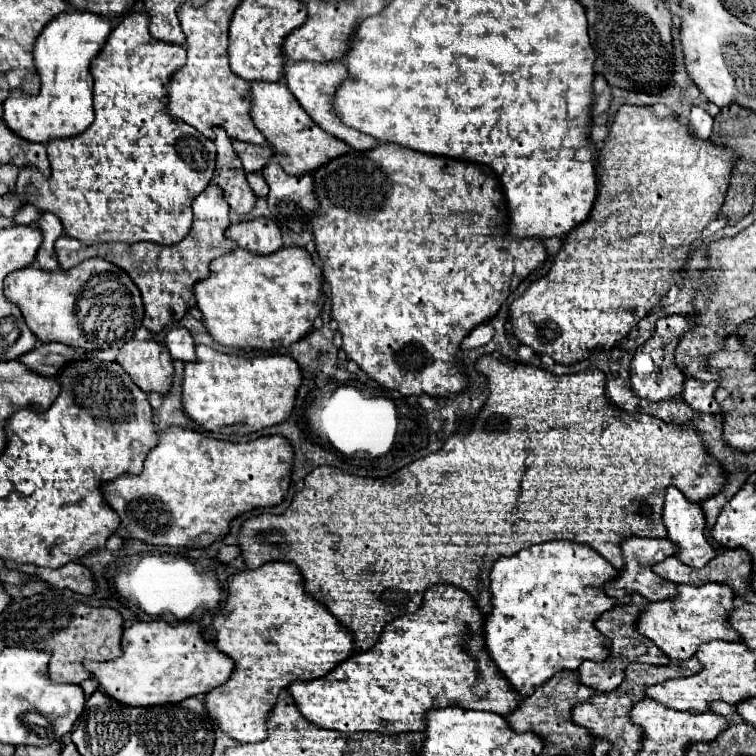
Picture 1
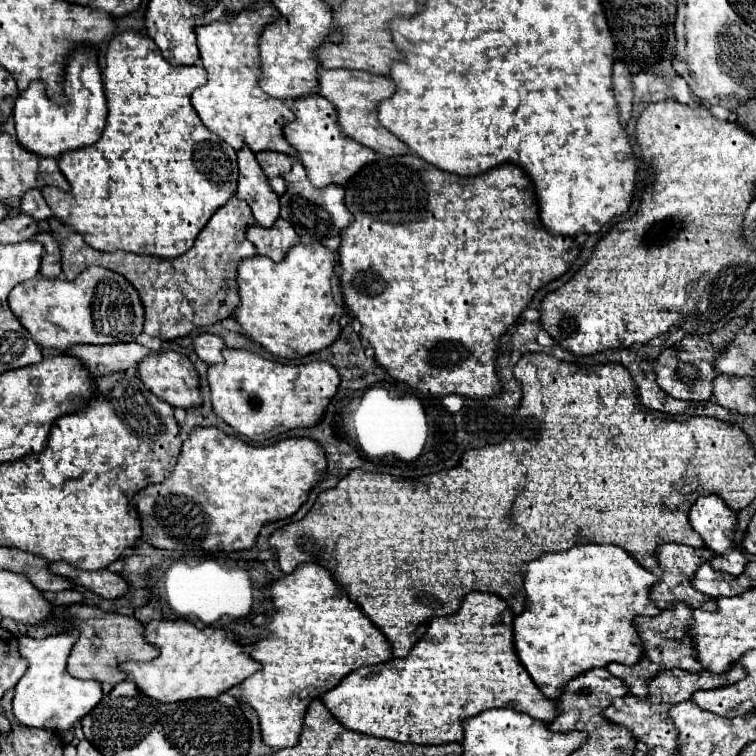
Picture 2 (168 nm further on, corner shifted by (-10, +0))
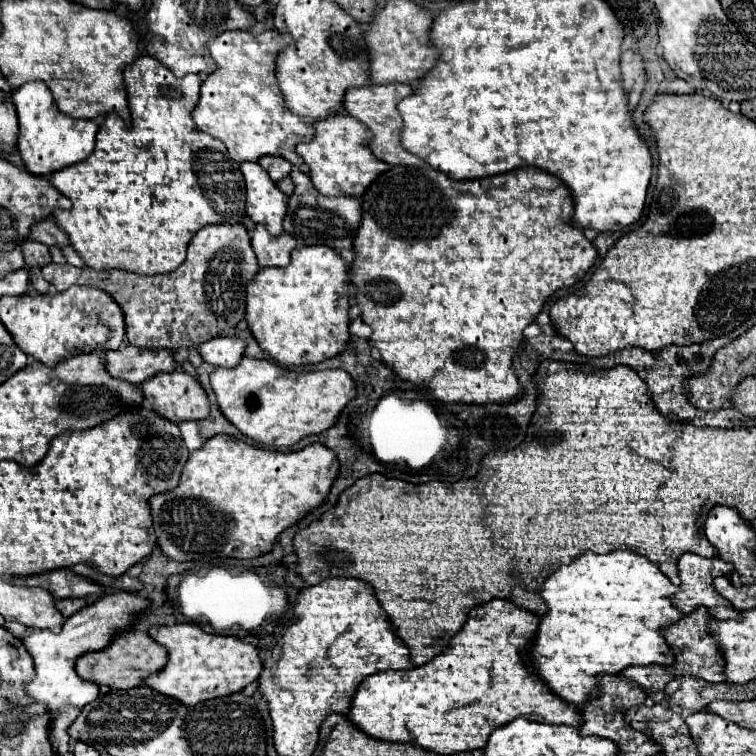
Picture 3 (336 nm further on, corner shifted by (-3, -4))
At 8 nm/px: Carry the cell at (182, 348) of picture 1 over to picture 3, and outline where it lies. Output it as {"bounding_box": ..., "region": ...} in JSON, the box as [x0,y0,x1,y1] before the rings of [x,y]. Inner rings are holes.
{"bounding_box":[199,337,247,367],"region":[[[217,337],[199,345],[199,353],[205,363],[215,367],[235,367],[243,357],[245,347],[247,343],[239,337]]]}

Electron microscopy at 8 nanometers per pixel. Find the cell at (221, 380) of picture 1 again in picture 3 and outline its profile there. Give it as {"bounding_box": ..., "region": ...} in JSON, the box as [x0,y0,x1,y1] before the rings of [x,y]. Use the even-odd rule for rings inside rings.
{"bounding_box":[211,357,357,447],"region":[[[243,357],[233,369],[215,369],[211,385],[223,415],[249,439],[273,447],[291,447],[307,435],[327,431],[357,395],[355,381],[343,369],[303,373],[289,371],[267,359],[249,357]]]}

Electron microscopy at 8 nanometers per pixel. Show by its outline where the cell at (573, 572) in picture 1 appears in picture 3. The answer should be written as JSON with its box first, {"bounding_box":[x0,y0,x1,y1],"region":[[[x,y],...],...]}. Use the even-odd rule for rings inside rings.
{"bounding_box":[529,551,683,707],"region":[[[589,551],[577,557],[573,563],[557,569],[543,585],[541,597],[549,611],[543,615],[529,651],[535,671],[555,695],[581,707],[591,699],[597,675],[621,673],[631,665],[673,665],[675,653],[661,631],[683,617],[683,613],[673,605],[675,591],[677,585],[673,585],[657,565],[639,553],[613,551],[607,555],[595,555]]]}

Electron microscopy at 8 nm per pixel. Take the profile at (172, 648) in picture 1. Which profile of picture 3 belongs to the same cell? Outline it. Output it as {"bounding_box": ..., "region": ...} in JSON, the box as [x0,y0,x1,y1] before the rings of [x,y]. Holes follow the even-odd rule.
{"bounding_box":[145,623,263,705],"region":[[[177,623],[171,627],[157,625],[149,629],[149,635],[167,647],[169,661],[163,671],[149,675],[145,685],[167,695],[175,697],[185,705],[197,705],[205,699],[215,699],[231,693],[243,691],[249,683],[257,681],[263,671],[263,661],[259,649],[251,643],[245,643],[233,635],[213,635],[205,633],[195,623]]]}

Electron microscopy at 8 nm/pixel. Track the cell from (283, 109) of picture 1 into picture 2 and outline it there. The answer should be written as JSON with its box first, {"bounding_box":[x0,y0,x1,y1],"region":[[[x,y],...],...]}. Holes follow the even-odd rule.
{"bounding_box":[284,93,376,187],"region":[[[318,93],[292,99],[288,103],[290,111],[294,113],[294,121],[284,125],[284,137],[286,141],[296,149],[300,163],[306,167],[306,175],[312,185],[326,187],[330,183],[344,185],[360,167],[366,163],[372,163],[376,159],[376,153],[368,147],[362,147],[360,143],[354,143],[348,139],[336,123],[334,107]]]}

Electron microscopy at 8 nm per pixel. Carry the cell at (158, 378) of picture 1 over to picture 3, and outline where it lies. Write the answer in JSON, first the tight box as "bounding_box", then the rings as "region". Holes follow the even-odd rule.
{"bounding_box":[141,371,211,423],"region":[[[183,371],[159,373],[147,379],[141,389],[145,399],[153,405],[153,411],[171,423],[201,421],[211,411],[205,389]]]}

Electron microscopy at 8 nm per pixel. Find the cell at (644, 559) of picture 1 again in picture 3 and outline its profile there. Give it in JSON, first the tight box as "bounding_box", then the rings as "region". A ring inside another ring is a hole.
{"bounding_box":[673,553,741,621],"region":[[[685,553],[681,559],[679,559],[679,577],[681,577],[681,587],[679,587],[679,591],[677,591],[677,595],[673,597],[673,603],[675,603],[675,607],[679,609],[679,611],[683,611],[685,615],[689,615],[691,611],[695,611],[697,607],[707,607],[709,609],[709,613],[713,615],[713,619],[717,619],[717,621],[725,621],[725,619],[741,619],[741,613],[735,609],[735,607],[731,607],[731,603],[727,603],[727,599],[723,599],[717,591],[715,591],[715,587],[713,587],[713,579],[715,577],[729,577],[729,573],[731,573],[731,563],[727,563],[727,561],[723,561],[723,559],[719,559],[719,557],[713,557],[713,559],[707,559],[707,557],[699,557],[699,555],[695,555],[695,553]]]}

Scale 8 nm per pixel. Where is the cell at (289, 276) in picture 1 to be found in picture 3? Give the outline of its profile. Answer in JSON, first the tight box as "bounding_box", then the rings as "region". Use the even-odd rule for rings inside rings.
{"bounding_box":[247,245,350,365],"region":[[[313,245],[295,249],[291,263],[277,269],[259,269],[253,283],[247,285],[247,323],[263,351],[283,365],[311,365],[331,359],[345,351],[349,335],[350,296],[345,291],[349,267],[331,247]]]}

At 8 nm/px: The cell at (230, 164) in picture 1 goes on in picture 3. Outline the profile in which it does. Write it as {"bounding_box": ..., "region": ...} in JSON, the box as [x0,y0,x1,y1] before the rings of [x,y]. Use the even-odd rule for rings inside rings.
{"bounding_box":[241,163,289,235],"region":[[[241,163],[241,171],[247,183],[249,219],[263,225],[271,235],[281,235],[289,197],[279,191],[259,163]]]}

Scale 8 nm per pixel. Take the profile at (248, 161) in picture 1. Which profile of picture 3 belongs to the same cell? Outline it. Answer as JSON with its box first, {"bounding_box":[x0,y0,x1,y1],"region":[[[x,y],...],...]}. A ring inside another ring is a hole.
{"bounding_box":[257,155,293,183],"region":[[[271,155],[261,157],[257,163],[271,175],[271,179],[275,179],[275,183],[279,183],[283,177],[287,177],[293,169],[293,165],[289,161],[281,159],[281,157],[271,157]]]}

